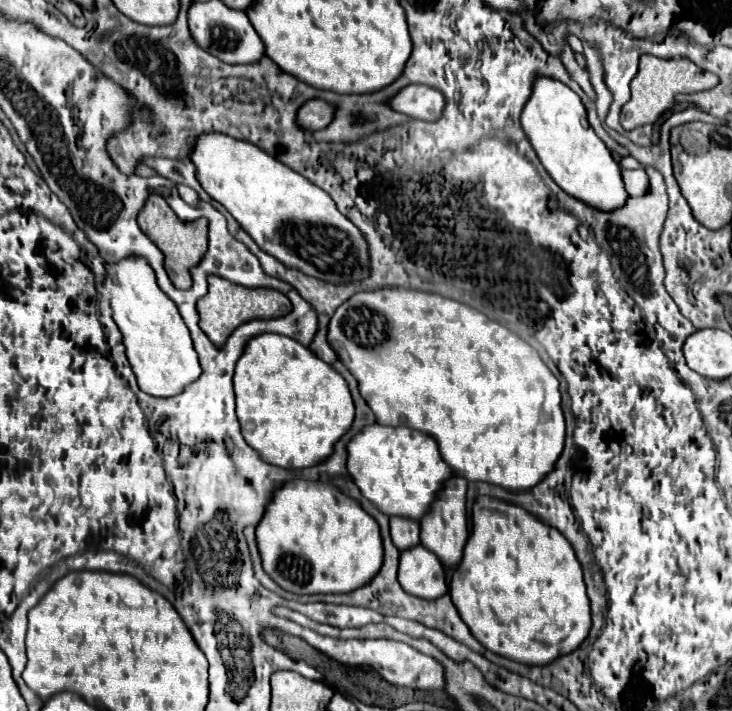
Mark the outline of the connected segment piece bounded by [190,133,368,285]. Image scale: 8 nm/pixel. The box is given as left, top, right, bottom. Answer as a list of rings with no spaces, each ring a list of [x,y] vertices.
[[[202,133],[190,151],[196,179],[202,189],[230,211],[240,227],[262,251],[280,259],[286,267],[300,269],[328,283],[360,281],[368,277],[368,245],[362,233],[344,217],[334,201],[260,147],[224,133]]]

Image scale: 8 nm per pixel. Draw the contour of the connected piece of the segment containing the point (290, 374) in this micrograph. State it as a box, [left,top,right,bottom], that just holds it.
[234,333,354,467]

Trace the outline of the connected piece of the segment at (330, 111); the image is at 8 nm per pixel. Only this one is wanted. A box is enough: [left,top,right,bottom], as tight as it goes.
[298,99,336,131]

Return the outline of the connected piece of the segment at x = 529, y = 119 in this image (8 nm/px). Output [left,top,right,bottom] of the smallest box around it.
[522,77,630,213]

